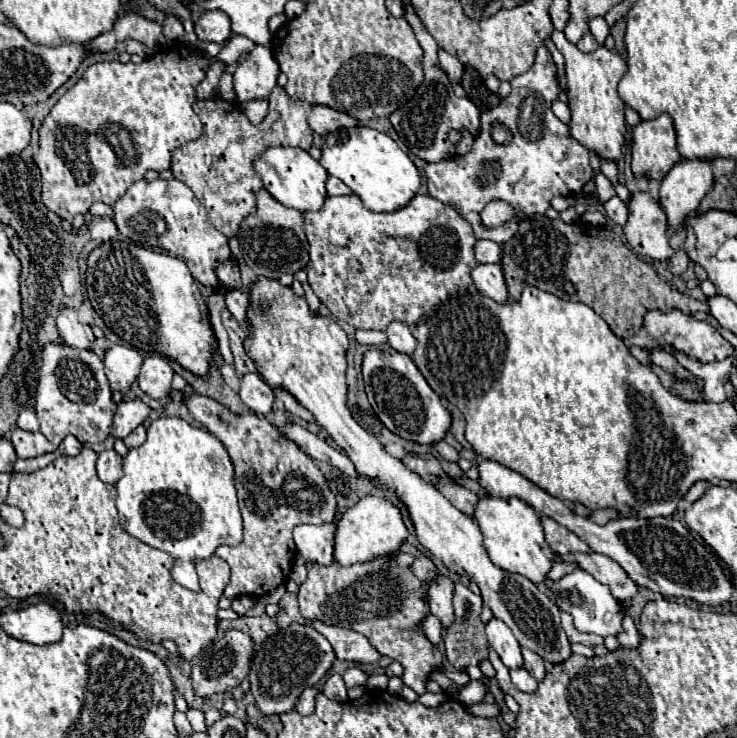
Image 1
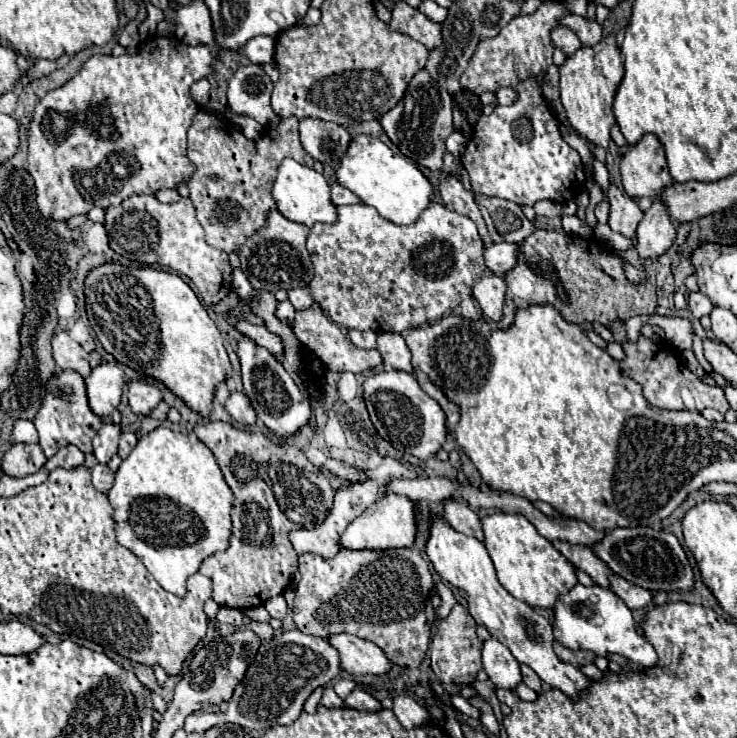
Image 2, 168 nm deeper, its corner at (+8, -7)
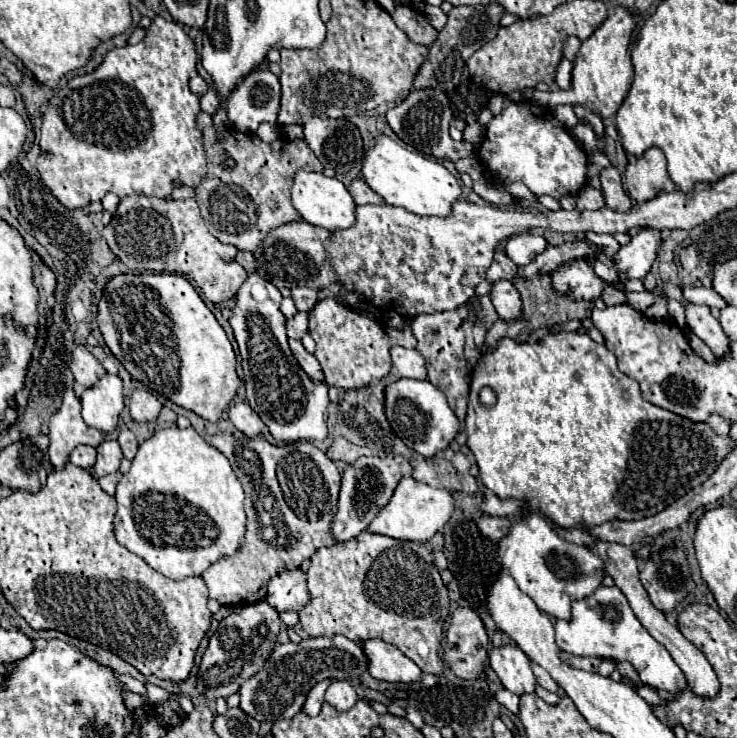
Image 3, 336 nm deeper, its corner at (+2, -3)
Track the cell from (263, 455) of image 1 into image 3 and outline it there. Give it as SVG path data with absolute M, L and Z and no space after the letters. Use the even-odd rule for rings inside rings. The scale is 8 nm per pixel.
M220 431L212 435L210 443L228 457L244 487L248 521L238 551L212 563L202 573L202 579L208 585L210 597L220 605L252 605L266 599L268 583L274 575L286 569L298 569L318 547L336 543L328 535L328 529L338 505L340 473L336 465L308 441L272 445L266 439L236 437L228 431Z

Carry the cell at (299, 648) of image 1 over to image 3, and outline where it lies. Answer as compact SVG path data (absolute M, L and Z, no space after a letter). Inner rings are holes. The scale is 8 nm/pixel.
M334 635L334 637L308 637L300 643L288 641L288 643L276 643L270 659L264 663L264 667L248 681L242 683L238 695L240 695L240 709L254 717L256 721L280 721L280 719L292 719L302 711L302 705L306 701L308 691L324 681L324 679L352 679L360 677L366 671L366 657L358 643Z

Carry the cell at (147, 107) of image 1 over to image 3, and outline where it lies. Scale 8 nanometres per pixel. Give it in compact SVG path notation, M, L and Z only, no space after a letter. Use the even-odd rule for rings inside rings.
M154 17L152 25L148 27L146 37L138 43L138 45L126 45L126 47L114 47L110 49L102 63L86 75L76 75L72 77L62 89L58 89L46 111L42 117L42 135L40 135L40 157L36 163L36 169L42 175L42 183L50 189L50 193L58 199L58 203L62 203L66 209L82 209L94 201L100 201L106 193L116 193L118 197L126 197L126 195L152 195L152 197L168 197L172 193L172 189L176 189L178 185L190 185L190 187L198 187L204 177L206 177L206 157L204 157L204 147L202 147L202 133L196 129L196 115L200 113L200 97L194 95L188 87L188 81L198 75L196 71L196 63L198 63L198 51L196 51L196 43L194 39L182 29L182 25L166 21L162 17Z

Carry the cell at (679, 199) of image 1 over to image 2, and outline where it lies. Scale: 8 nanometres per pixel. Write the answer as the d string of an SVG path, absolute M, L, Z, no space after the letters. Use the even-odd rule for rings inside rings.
M660 199L652 201L652 207L644 213L642 223L636 229L636 251L640 259L660 257L674 243L676 225L668 217L668 211Z

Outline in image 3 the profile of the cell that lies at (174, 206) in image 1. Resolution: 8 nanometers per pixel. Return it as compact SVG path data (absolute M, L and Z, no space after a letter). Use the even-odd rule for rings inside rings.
M122 197L120 205L104 229L112 253L130 269L154 273L178 273L202 289L202 295L212 303L228 301L236 295L246 271L236 263L238 249L220 243L206 229L196 199L166 201L158 197Z

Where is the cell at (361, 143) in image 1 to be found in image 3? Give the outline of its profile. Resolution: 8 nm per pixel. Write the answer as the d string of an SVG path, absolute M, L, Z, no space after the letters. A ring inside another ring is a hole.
M378 135L370 145L370 149L366 151L366 159L362 165L362 179L388 205L404 207L406 211L422 217L448 215L450 205L460 197L458 181L444 169L444 165L436 163L436 159L428 159L400 147L386 135Z

